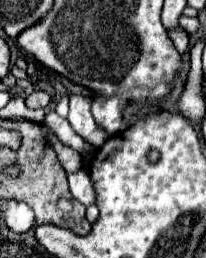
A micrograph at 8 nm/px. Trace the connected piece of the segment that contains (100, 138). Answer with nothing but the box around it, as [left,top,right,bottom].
[67,96,109,148]

